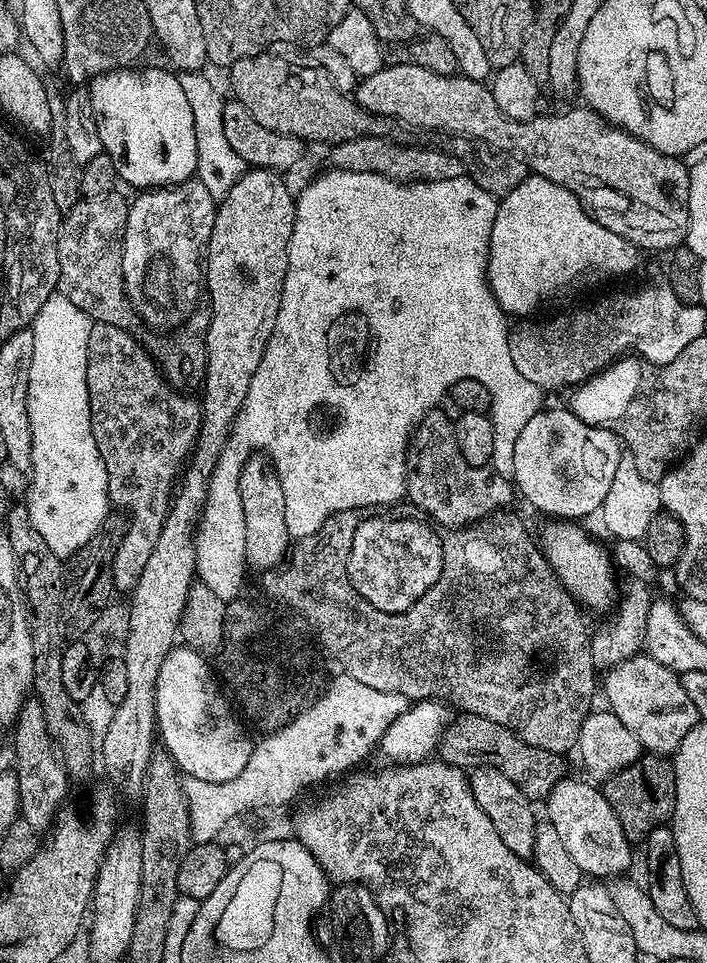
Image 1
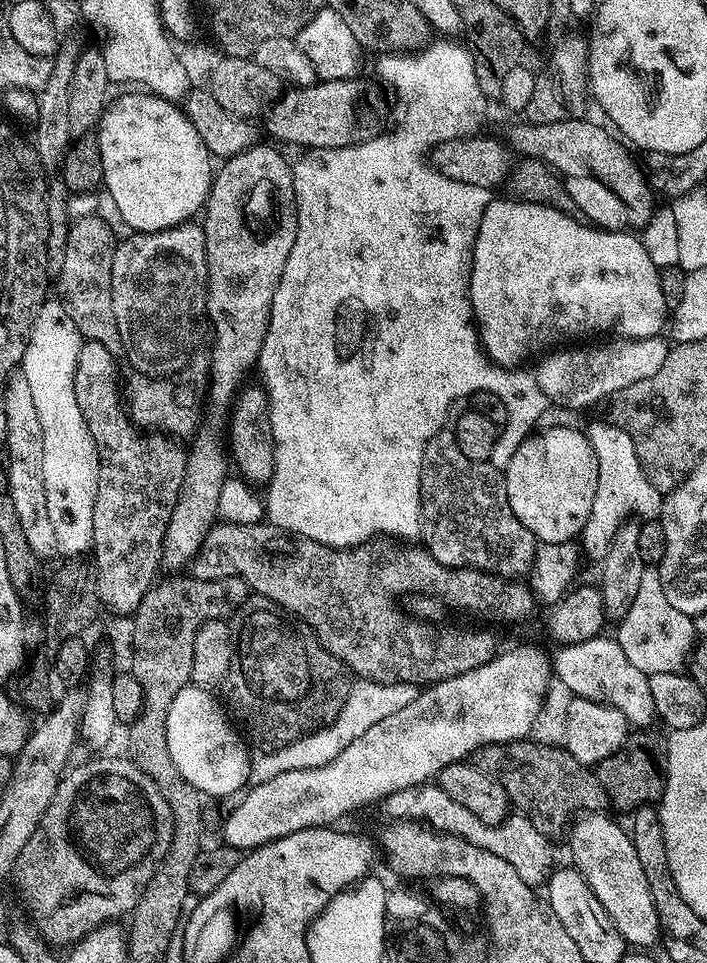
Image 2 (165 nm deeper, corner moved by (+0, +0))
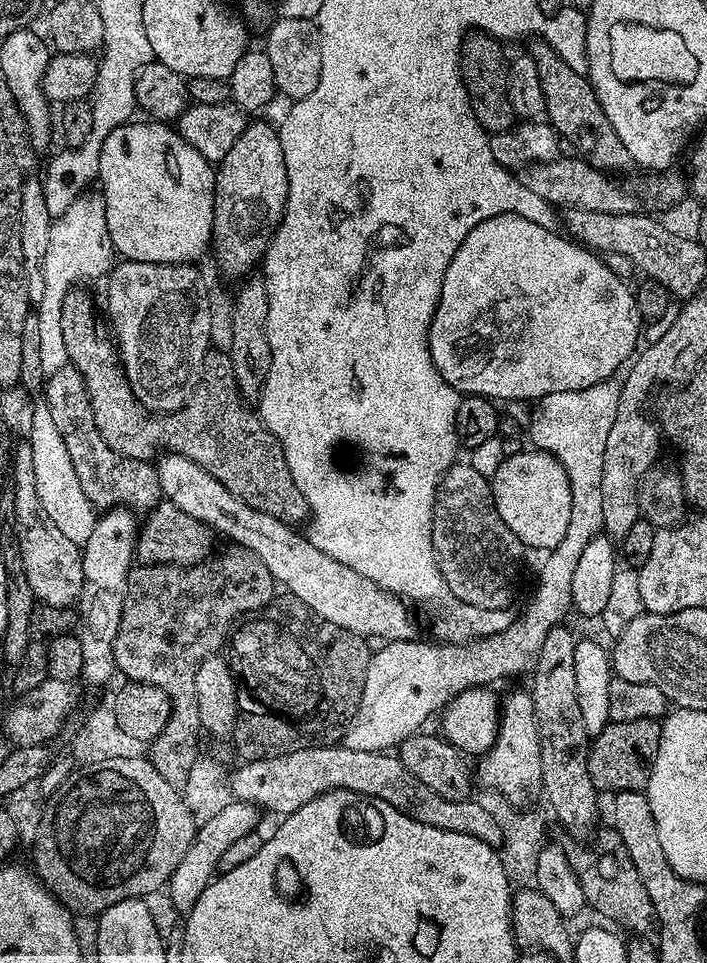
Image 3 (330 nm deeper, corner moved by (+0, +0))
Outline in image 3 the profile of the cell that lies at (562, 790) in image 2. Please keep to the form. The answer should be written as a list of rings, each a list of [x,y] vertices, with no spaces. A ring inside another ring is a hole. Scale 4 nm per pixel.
[[[615,830],[608,832],[597,831],[591,841],[592,848],[568,848],[566,855],[568,864],[574,870],[578,882],[582,886],[584,903],[593,908],[600,916],[605,916],[613,925],[624,928],[637,928],[644,932],[653,927],[654,913],[652,903],[646,894],[646,886],[622,842],[622,838]]]

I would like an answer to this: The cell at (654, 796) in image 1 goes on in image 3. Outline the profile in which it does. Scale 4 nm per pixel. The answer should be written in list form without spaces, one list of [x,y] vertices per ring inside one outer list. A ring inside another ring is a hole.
[[[634,718],[614,720],[598,733],[588,749],[588,769],[594,786],[601,793],[644,792],[660,745],[660,720]]]

